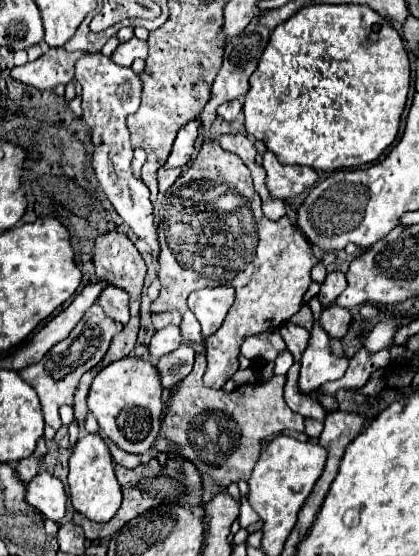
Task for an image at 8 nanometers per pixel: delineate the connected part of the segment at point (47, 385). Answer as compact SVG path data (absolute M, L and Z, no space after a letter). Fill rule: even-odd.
M92 305L84 313L84 317L80 319L80 323L72 329L72 333L64 341L60 341L58 345L54 345L46 353L44 359L40 359L38 363L34 363L34 365L24 367L22 371L18 371L20 377L38 393L40 403L42 403L42 411L44 411L44 419L46 419L46 423L52 429L58 431L62 427L62 421L60 421L60 415L58 415L58 407L60 405L72 405L74 391L76 391L76 385L78 385L80 377L102 361L102 357L106 355L106 351L110 347L112 337L120 329L122 329L122 323L110 319L100 309L100 305ZM92 327L96 327L96 329L92 329Z

